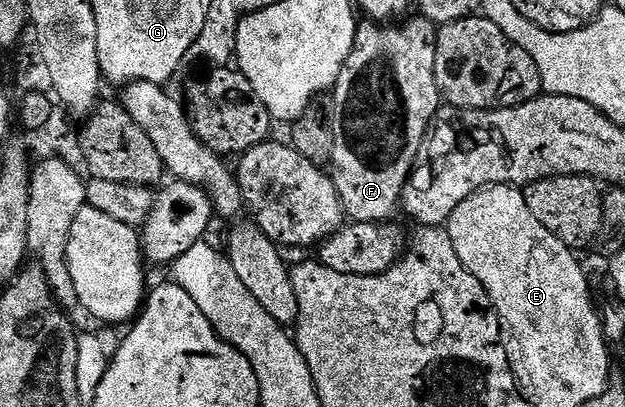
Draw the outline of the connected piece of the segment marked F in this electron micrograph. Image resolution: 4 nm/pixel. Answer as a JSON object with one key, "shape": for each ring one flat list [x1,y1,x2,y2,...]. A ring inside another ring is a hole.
{"shape":[[408,18,402,25,360,22,355,33,353,49,337,77,333,94,330,96,333,157,329,164,329,174,341,197,346,218,357,223,386,223,392,218,395,207,397,211,400,206,407,176,411,174,415,159,423,148,423,141,433,126,435,116,441,110,439,90,435,84,437,27,428,19,414,18]]}

